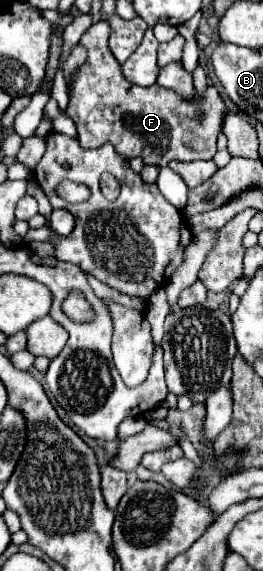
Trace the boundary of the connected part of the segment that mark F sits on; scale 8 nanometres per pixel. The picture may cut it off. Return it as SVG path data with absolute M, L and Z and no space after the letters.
M97 22L83 36L81 46L87 50L87 60L71 78L67 114L77 124L77 140L81 148L97 148L111 142L127 160L141 156L145 164L169 166L171 160L193 162L211 160L217 152L215 142L221 132L225 104L215 86L209 86L203 100L189 104L169 88L157 84L143 88L123 78L117 58L109 52L109 24Z

